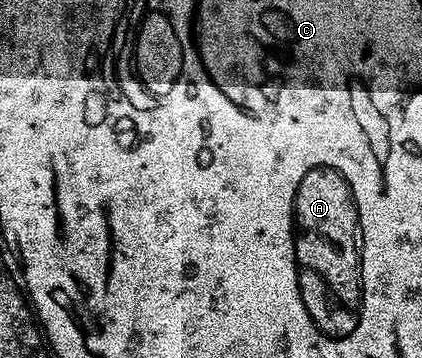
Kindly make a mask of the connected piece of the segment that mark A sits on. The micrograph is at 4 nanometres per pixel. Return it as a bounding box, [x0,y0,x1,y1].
[293,160,367,340]

